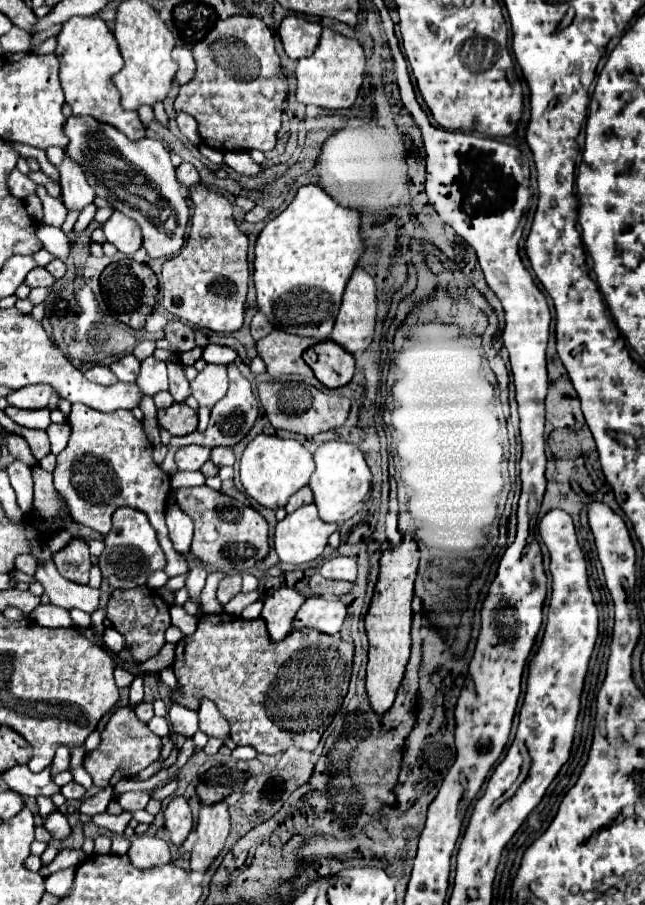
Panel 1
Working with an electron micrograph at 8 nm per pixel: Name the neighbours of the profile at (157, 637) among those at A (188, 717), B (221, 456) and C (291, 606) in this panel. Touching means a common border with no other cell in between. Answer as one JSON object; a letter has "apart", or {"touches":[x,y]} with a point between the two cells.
{"A":"apart","B":"apart","C":"apart"}

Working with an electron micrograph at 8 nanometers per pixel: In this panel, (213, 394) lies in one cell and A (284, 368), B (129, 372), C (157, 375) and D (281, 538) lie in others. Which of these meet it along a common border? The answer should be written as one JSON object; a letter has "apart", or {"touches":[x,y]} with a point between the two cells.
{"A":"apart","B":"apart","C":"apart","D":"apart"}

